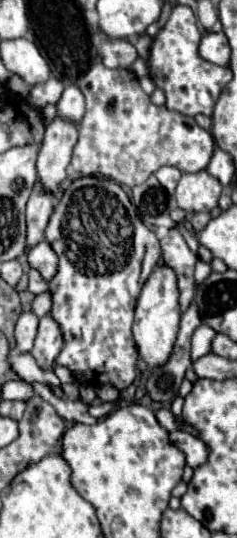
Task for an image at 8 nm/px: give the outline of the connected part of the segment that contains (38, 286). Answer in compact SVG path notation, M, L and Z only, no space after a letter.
M30 269L30 271L28 271L28 277L30 277L30 281L28 281L28 289L30 289L34 295L44 293L44 291L48 289L48 283L42 279L42 275L40 275L36 269Z

